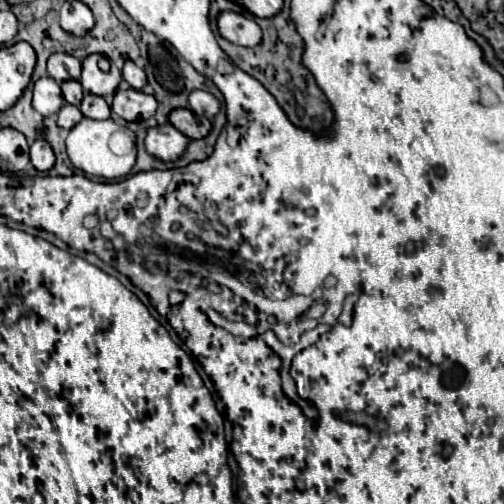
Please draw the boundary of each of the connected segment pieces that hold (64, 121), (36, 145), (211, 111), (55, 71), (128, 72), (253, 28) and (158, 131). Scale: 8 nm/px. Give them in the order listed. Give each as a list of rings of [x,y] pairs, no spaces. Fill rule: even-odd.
[[[62,105],[62,109],[58,111],[58,127],[64,129],[72,129],[84,115],[80,113],[80,109],[76,105]]]
[[[44,137],[36,139],[36,141],[30,145],[30,161],[32,161],[32,165],[34,165],[38,171],[48,171],[48,169],[52,169],[52,165],[54,165],[54,151],[52,151],[50,143],[48,143]]]
[[[196,89],[196,93],[188,95],[188,107],[196,113],[196,115],[204,115],[208,119],[212,119],[218,111],[220,111],[220,103],[218,99],[202,89]]]
[[[54,53],[48,59],[48,75],[52,79],[56,79],[58,83],[68,81],[68,79],[78,81],[80,79],[80,69],[82,69],[82,63],[68,53]]]
[[[126,61],[122,67],[122,77],[124,81],[134,87],[134,89],[142,89],[146,85],[146,73],[134,63],[134,61]]]
[[[222,11],[218,15],[218,31],[224,39],[236,45],[252,47],[260,43],[260,27],[256,25],[256,21],[236,11]]]
[[[170,123],[156,125],[148,129],[146,135],[146,151],[162,161],[176,161],[188,145],[188,137],[184,137]]]

